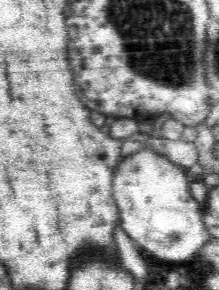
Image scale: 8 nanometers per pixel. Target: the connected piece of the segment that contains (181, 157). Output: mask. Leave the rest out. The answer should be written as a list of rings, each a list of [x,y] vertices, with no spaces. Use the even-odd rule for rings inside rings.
[[[151,137],[144,142],[144,145],[146,146],[145,148],[165,155],[176,165],[185,169],[190,169],[191,166],[197,164],[197,147],[193,142],[183,139],[169,140],[164,137]]]

